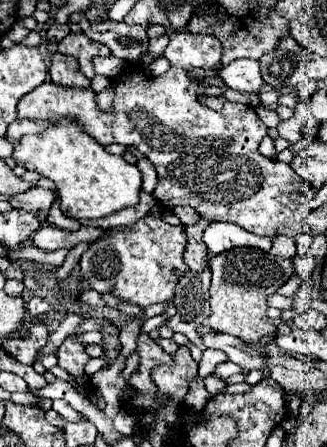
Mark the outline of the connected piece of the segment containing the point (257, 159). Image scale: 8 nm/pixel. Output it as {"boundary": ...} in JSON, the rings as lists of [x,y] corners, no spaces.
{"boundary":[[[179,30],[179,32],[173,32],[173,34],[171,34],[169,46],[167,46],[167,50],[165,50],[165,54],[163,54],[163,56],[171,62],[171,68],[169,68],[165,74],[161,74],[161,76],[151,76],[151,74],[145,72],[143,66],[131,64],[131,66],[137,66],[137,80],[135,80],[135,78],[129,80],[127,74],[119,74],[119,76],[113,80],[115,98],[113,98],[113,106],[111,106],[109,112],[103,112],[103,110],[97,108],[97,100],[95,100],[97,92],[91,90],[91,88],[63,88],[63,86],[59,86],[59,84],[55,84],[55,82],[43,82],[39,88],[35,88],[33,92],[29,92],[29,94],[25,94],[25,96],[21,98],[21,102],[19,102],[19,106],[17,106],[17,114],[19,114],[19,118],[43,120],[43,122],[55,122],[55,120],[59,120],[59,118],[63,118],[63,116],[71,116],[71,118],[77,118],[77,120],[85,126],[85,130],[87,130],[97,142],[101,142],[103,146],[107,146],[107,144],[111,144],[111,142],[127,142],[127,146],[135,146],[135,148],[137,148],[139,152],[143,152],[143,156],[147,156],[147,160],[151,160],[151,164],[155,166],[157,176],[159,176],[159,184],[157,184],[157,188],[153,190],[153,198],[155,198],[159,204],[163,204],[167,210],[185,204],[185,206],[195,208],[203,218],[211,218],[211,220],[215,220],[215,222],[233,222],[233,224],[237,224],[237,226],[241,226],[241,228],[245,228],[245,230],[249,230],[249,232],[253,232],[253,234],[269,234],[269,236],[275,236],[275,232],[279,232],[279,234],[287,234],[287,236],[297,236],[297,234],[305,232],[305,228],[303,228],[305,210],[301,208],[301,204],[297,204],[297,202],[291,198],[291,194],[293,194],[293,192],[307,192],[307,190],[311,190],[311,186],[309,186],[305,180],[301,180],[301,178],[293,172],[293,168],[291,168],[289,164],[279,162],[279,160],[275,160],[275,158],[265,158],[265,156],[257,150],[257,148],[259,148],[259,142],[261,142],[263,136],[267,134],[267,126],[259,120],[259,116],[255,114],[255,110],[253,110],[251,106],[247,106],[247,104],[225,102],[223,110],[217,112],[217,110],[211,110],[211,108],[201,106],[201,104],[197,102],[197,94],[221,96],[221,94],[223,94],[223,88],[215,88],[215,86],[203,84],[199,78],[191,76],[189,70],[193,70],[193,68],[217,68],[217,66],[219,66],[219,60],[221,60],[221,50],[223,50],[223,48],[221,48],[221,42],[219,42],[215,36],[199,36],[199,34],[193,34],[193,32],[189,32],[189,30]]]}

